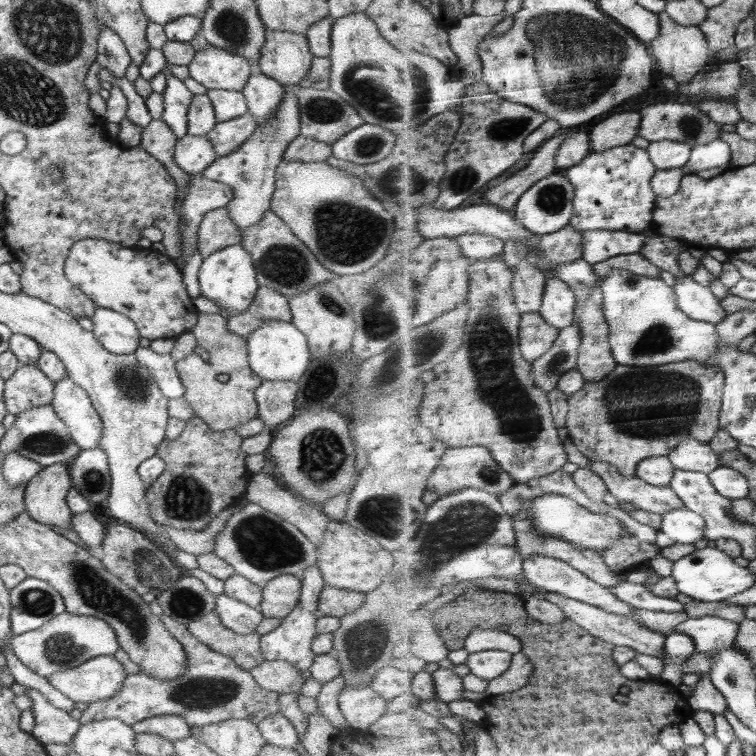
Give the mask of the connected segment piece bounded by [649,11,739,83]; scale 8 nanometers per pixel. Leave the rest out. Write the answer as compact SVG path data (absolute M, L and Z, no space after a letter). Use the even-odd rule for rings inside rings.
M668 11L660 13L663 19L663 29L660 37L650 45L651 54L658 64L659 72L672 76L680 83L690 83L698 73L702 73L706 66L714 62L728 63L738 60L739 47L717 51L710 47L706 33L699 26L684 26L672 18Z

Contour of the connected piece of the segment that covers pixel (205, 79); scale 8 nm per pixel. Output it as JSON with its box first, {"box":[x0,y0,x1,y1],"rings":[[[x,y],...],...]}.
{"box":[188,45,254,92],"rings":[[[208,45],[195,51],[188,64],[189,76],[209,90],[232,90],[243,92],[244,86],[254,69],[248,60],[230,50]]]}

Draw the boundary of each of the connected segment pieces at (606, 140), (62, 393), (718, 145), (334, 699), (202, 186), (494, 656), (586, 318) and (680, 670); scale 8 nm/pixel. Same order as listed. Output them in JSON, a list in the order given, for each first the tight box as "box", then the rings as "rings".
[{"box":[593,111,644,153],"rings":[[[625,111],[612,115],[593,127],[593,152],[602,153],[619,146],[629,145],[640,136],[644,115],[640,111]]]},{"box":[50,375,102,450],"rings":[[[66,375],[55,382],[50,405],[66,426],[74,445],[81,450],[99,448],[102,420],[84,388],[76,385],[72,377]]]},{"box":[686,137,734,175],"rings":[[[729,137],[722,138],[710,142],[710,144],[702,144],[698,148],[693,149],[693,156],[686,164],[686,174],[694,175],[702,170],[710,168],[726,168],[732,169],[732,158],[734,158],[734,149],[728,143]]]},{"box":[316,673,347,731],"rings":[[[339,673],[337,677],[323,685],[324,687],[316,698],[319,712],[338,731],[347,724],[338,702],[338,695],[340,695],[341,690],[344,688],[344,684],[346,684],[346,679],[344,679],[342,673]]]},{"box":[181,173,233,261],"rings":[[[201,173],[190,174],[188,181],[190,181],[190,186],[188,186],[184,200],[182,200],[186,228],[181,235],[182,250],[184,250],[186,261],[192,257],[192,253],[196,249],[198,225],[203,220],[204,213],[212,209],[226,207],[228,202],[232,202],[233,198],[230,185],[206,178]]]},{"box":[467,650,514,680],"rings":[[[484,650],[471,654],[467,664],[473,674],[494,680],[510,670],[514,656],[507,650]]]},{"box":[577,286,619,382],"rings":[[[598,286],[590,301],[577,307],[577,320],[581,324],[584,343],[580,348],[578,370],[588,382],[600,382],[619,368],[611,346],[611,326],[605,314],[605,297]]]},{"box":[662,631,697,685],"rings":[[[676,631],[671,635],[667,635],[666,640],[666,658],[664,658],[664,674],[662,678],[666,681],[672,681],[677,685],[681,685],[684,676],[684,665],[694,657],[697,652],[696,639],[694,636]]]}]

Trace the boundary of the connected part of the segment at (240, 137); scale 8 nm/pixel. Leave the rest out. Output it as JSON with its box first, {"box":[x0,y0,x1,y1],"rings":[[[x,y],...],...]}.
{"box":[205,113,256,157],"rings":[[[246,113],[226,122],[217,122],[205,137],[212,142],[216,156],[222,157],[238,150],[254,134],[256,128],[256,118]]]}

